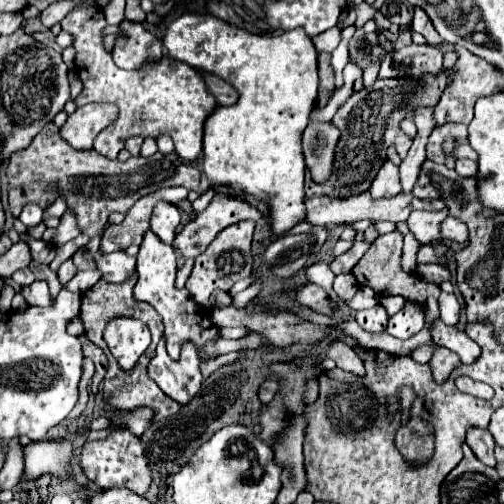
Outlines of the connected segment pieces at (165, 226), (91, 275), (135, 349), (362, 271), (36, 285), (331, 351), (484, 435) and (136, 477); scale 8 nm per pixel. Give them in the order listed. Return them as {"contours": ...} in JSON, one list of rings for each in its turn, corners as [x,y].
{"contours":[[[[159,201],[151,213],[151,231],[155,231],[155,235],[161,241],[171,245],[173,237],[175,237],[175,227],[179,225],[179,219],[181,219],[179,209],[173,203]]],[[[95,269],[95,271],[79,271],[67,285],[65,285],[65,289],[69,289],[69,291],[73,291],[73,293],[83,293],[83,291],[87,291],[89,287],[93,287],[97,281],[99,281],[99,277],[101,277],[101,273]]],[[[129,317],[111,319],[107,323],[103,339],[123,369],[131,369],[151,343],[149,329],[141,321]]],[[[399,231],[379,235],[371,243],[371,247],[365,251],[361,261],[353,267],[353,273],[361,285],[369,285],[379,297],[401,295],[413,303],[422,305],[425,313],[425,327],[431,330],[433,323],[440,315],[438,299],[441,295],[441,287],[435,283],[427,283],[417,275],[409,275],[401,271],[401,247],[403,247],[403,235]]],[[[33,281],[31,285],[21,287],[21,295],[27,301],[27,305],[39,305],[39,307],[49,307],[53,305],[51,293],[45,281]]],[[[341,339],[333,341],[333,343],[329,345],[329,349],[325,351],[325,355],[327,355],[327,357],[333,357],[333,361],[337,363],[337,367],[341,367],[341,369],[345,369],[345,371],[351,371],[351,373],[355,373],[355,375],[363,375],[363,363],[361,363],[361,359],[359,359],[357,353],[355,353],[349,345],[345,345]]],[[[471,427],[471,431],[467,431],[467,439],[465,443],[473,449],[473,453],[489,467],[495,465],[495,457],[493,457],[493,449],[495,449],[495,441],[489,435],[487,429],[479,429],[479,427]]],[[[123,429],[113,431],[105,439],[87,441],[83,445],[83,453],[81,453],[81,467],[85,469],[89,481],[95,481],[97,487],[101,487],[101,489],[125,487],[125,489],[131,489],[131,491],[143,495],[151,483],[151,473],[149,473],[147,459],[143,455],[139,437],[129,431],[123,431]]]]}

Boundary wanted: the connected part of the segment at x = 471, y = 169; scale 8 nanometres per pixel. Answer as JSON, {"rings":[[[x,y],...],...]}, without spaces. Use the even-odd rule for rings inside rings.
{"rings":[[[459,159],[459,161],[455,163],[455,171],[457,171],[457,175],[461,175],[461,177],[475,177],[475,173],[477,173],[477,161]]]}

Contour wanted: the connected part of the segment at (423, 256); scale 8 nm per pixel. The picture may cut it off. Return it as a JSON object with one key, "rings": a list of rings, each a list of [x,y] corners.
{"rings":[[[419,245],[419,251],[417,251],[417,265],[421,263],[447,263],[447,259],[437,259],[433,249],[429,245]]]}

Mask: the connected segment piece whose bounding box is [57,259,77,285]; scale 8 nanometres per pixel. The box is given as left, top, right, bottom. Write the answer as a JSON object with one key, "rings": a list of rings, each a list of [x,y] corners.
{"rings":[[[67,259],[61,267],[59,267],[59,271],[57,271],[57,275],[59,275],[59,281],[65,285],[73,275],[75,275],[77,271],[75,271],[75,265],[73,265],[73,261],[71,259]]]}

